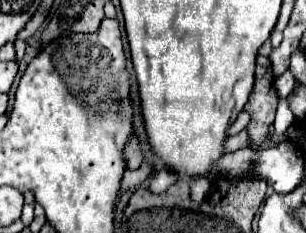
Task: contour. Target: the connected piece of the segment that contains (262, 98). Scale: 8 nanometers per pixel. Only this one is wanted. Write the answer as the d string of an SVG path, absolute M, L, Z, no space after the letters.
M258 56L254 88L244 106L244 110L250 114L250 124L246 130L248 130L250 138L254 140L254 144L258 144L258 146L264 144L264 138L268 136L268 128L274 122L276 108L278 108L278 94L274 88L272 64L268 58Z

